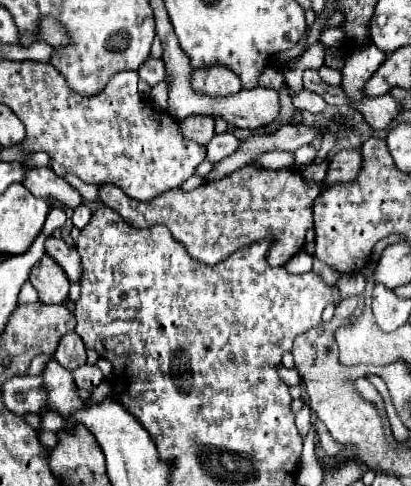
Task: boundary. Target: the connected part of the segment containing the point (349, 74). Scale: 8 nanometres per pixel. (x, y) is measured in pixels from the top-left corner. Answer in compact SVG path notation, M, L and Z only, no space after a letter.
M367 44L365 48L357 48L345 58L345 68L341 70L343 74L341 88L351 102L363 100L365 82L373 76L373 72L379 68L379 64L385 58L387 56L379 48L373 48L373 44Z

